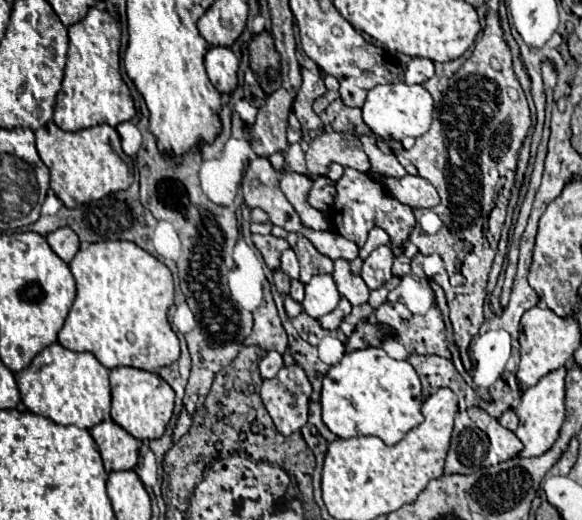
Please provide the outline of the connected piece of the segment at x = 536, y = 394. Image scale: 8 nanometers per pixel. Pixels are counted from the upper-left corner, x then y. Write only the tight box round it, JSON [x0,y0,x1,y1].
[516,367,566,457]

